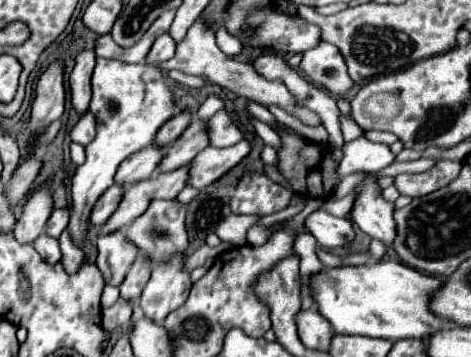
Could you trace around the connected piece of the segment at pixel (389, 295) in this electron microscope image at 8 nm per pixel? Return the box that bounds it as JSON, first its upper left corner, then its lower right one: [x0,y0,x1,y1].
[308,260,446,340]

